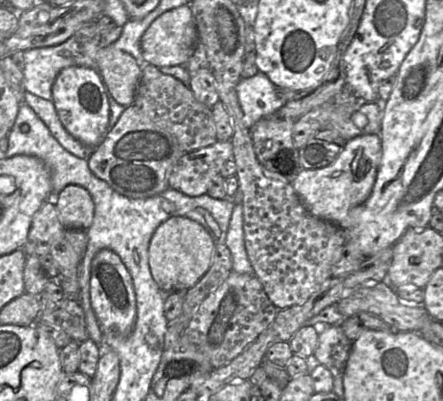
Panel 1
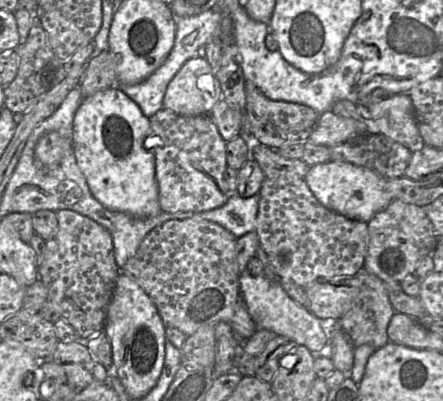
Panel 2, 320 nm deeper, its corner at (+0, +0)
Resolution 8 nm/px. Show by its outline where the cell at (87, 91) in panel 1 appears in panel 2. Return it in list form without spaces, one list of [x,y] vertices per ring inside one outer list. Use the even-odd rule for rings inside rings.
[[[110,87],[83,98],[73,119],[77,164],[92,195],[107,209],[147,218],[160,214],[155,156],[143,147],[150,121],[120,88]]]

